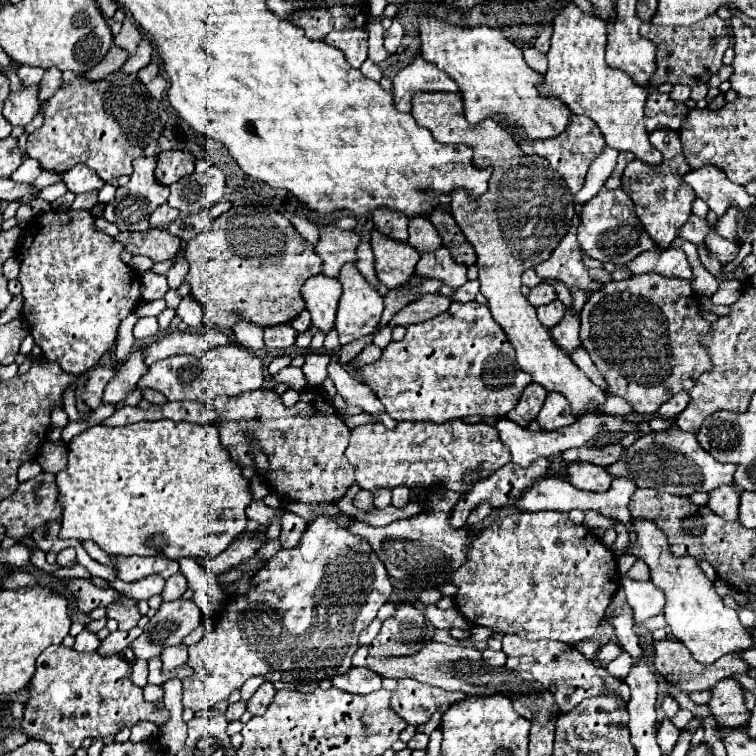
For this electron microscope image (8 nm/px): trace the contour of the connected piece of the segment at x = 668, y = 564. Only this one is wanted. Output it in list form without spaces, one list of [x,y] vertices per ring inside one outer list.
[[[632,521],[638,535],[638,545],[632,545],[628,553],[646,561],[652,573],[652,583],[664,591],[666,607],[664,617],[670,633],[682,641],[692,657],[704,665],[712,665],[726,653],[742,653],[754,645],[750,629],[744,627],[734,609],[722,603],[722,597],[716,593],[714,583],[702,573],[696,559],[692,557],[674,557],[668,551],[668,541],[664,533],[656,529],[652,521]]]

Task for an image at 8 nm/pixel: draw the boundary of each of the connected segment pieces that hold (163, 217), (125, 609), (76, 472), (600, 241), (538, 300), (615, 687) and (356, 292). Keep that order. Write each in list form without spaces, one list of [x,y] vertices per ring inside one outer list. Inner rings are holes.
[[[168,203],[160,205],[152,217],[150,217],[150,227],[166,227],[170,225],[172,221],[176,221],[176,217],[180,217],[180,211],[178,209],[172,209]]]
[[[122,595],[120,601],[112,603],[106,607],[106,617],[110,619],[116,619],[118,621],[118,629],[120,631],[128,631],[132,627],[138,625],[142,613],[138,609],[138,601],[134,597],[128,597],[128,595]]]
[[[160,419],[156,423],[142,421],[142,423],[128,425],[128,427],[96,425],[96,427],[86,429],[78,437],[74,437],[72,443],[68,445],[68,467],[56,475],[56,483],[58,483],[58,491],[60,491],[60,503],[64,507],[60,539],[78,539],[78,541],[92,539],[108,555],[140,555],[140,557],[164,555],[174,561],[182,559],[182,557],[210,561],[212,557],[220,555],[234,541],[234,537],[238,537],[244,531],[246,521],[248,521],[244,511],[252,503],[250,481],[242,477],[242,467],[232,461],[230,453],[220,443],[218,429],[214,425],[198,425],[198,423],[184,423],[184,421],[176,423],[170,419]]]
[[[600,189],[590,201],[582,205],[578,241],[588,257],[602,263],[614,263],[618,267],[626,265],[644,251],[656,249],[656,243],[648,237],[634,213],[632,199],[622,189]]]
[[[540,283],[534,289],[530,289],[530,293],[528,293],[528,303],[532,307],[548,305],[550,301],[554,301],[554,299],[552,299],[552,285],[548,285],[548,283]]]
[[[504,637],[502,645],[504,645],[502,651],[508,655],[506,667],[512,671],[530,671],[536,677],[536,681],[542,683],[546,689],[550,689],[556,695],[560,713],[568,713],[582,699],[596,697],[606,691],[614,691],[620,699],[624,699],[624,703],[628,703],[628,697],[630,697],[628,685],[612,677],[606,669],[594,667],[590,661],[586,661],[586,657],[574,645],[564,645],[562,641],[548,641],[548,639],[528,641],[522,637]]]
[[[346,263],[342,267],[342,273],[340,273],[340,283],[342,283],[342,297],[340,297],[340,303],[338,303],[338,315],[336,315],[336,331],[340,335],[340,343],[346,345],[346,343],[352,343],[352,341],[358,341],[366,335],[372,335],[376,329],[378,329],[378,323],[380,323],[380,317],[382,317],[382,295],[378,291],[374,291],[366,279],[362,277],[362,273],[356,269],[354,263]]]

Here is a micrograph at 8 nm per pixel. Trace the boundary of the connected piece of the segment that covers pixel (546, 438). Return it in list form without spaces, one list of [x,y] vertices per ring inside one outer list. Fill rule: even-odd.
[[[586,413],[584,417],[580,417],[574,425],[568,425],[564,429],[556,429],[556,431],[528,431],[528,429],[522,429],[520,425],[516,425],[514,421],[502,417],[498,423],[496,423],[496,429],[500,433],[500,439],[504,445],[510,447],[510,453],[512,453],[512,461],[518,463],[520,467],[528,467],[534,459],[538,457],[552,457],[552,455],[560,455],[564,453],[566,449],[572,449],[572,447],[582,447],[582,445],[588,445],[598,433],[640,433],[640,427],[636,423],[630,423],[622,417],[614,417],[614,415],[608,415],[608,413]]]

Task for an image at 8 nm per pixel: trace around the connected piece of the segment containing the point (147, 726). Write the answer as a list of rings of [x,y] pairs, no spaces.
[[[140,721],[132,727],[132,735],[130,735],[130,741],[132,743],[138,743],[138,741],[152,741],[156,739],[160,733],[160,729],[154,725],[154,723],[148,723],[148,721]]]

